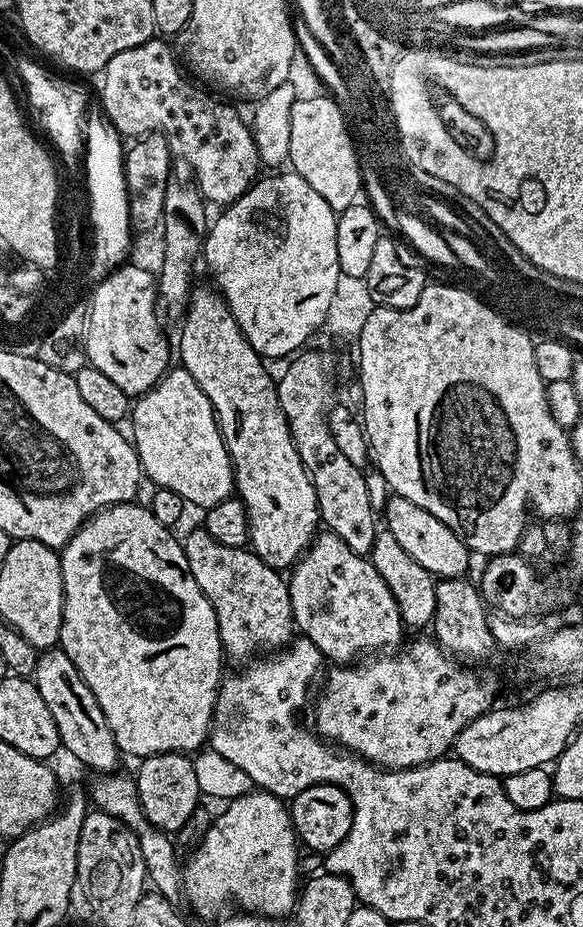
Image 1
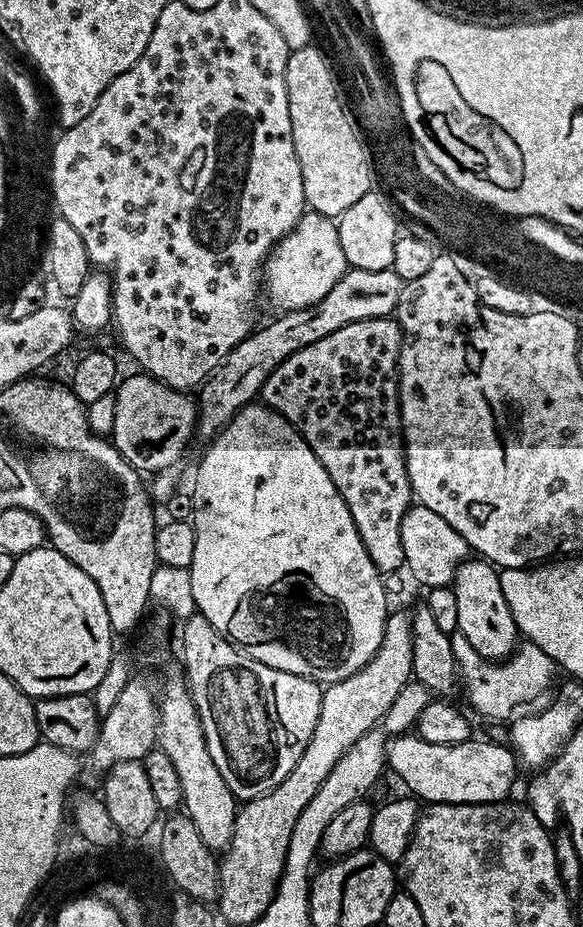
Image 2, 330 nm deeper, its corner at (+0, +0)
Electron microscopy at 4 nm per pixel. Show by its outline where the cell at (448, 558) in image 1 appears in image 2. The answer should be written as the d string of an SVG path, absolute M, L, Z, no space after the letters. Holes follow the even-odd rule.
M469 558L464 560L458 566L458 570L454 574L452 583L450 585L454 590L454 598L458 598L458 632L459 635L466 638L466 642L470 642L470 646L474 646L474 650L478 650L478 654L485 656L487 660L501 661L512 655L516 650L516 645L518 643L518 633L516 631L516 623L514 622L514 614L510 614L510 606L506 602L506 594L502 594L502 582L500 581L500 572L498 571L495 564L488 563L487 560L483 558Z

